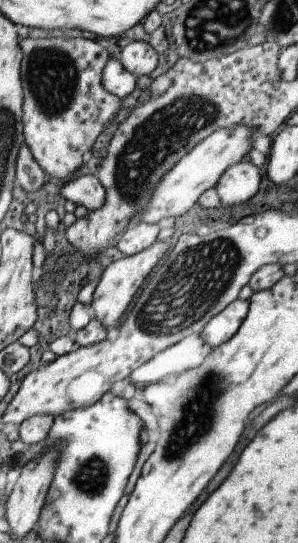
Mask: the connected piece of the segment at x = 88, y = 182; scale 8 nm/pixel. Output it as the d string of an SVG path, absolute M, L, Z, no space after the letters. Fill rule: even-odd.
M83 175L64 184L60 194L76 206L84 206L87 211L95 211L104 204L104 188L96 175Z

